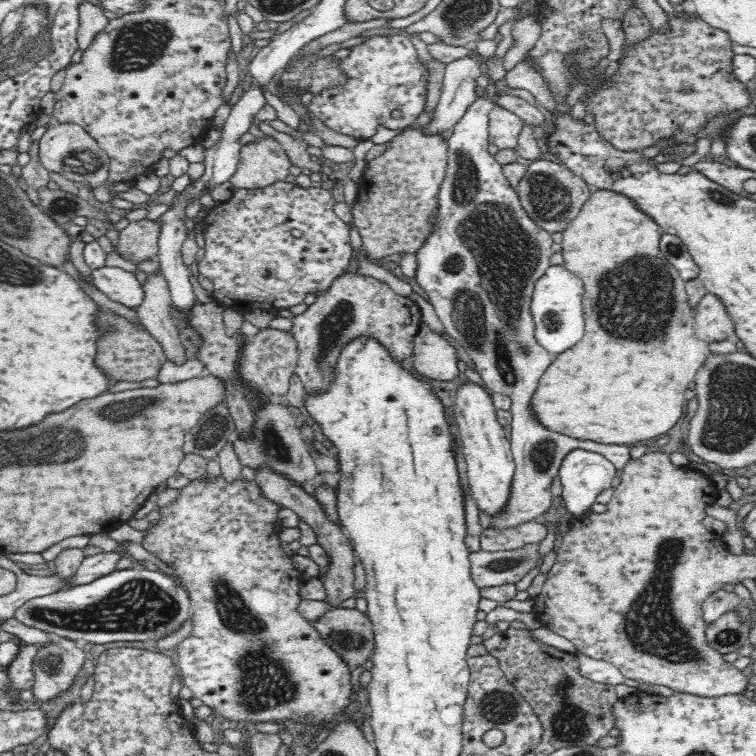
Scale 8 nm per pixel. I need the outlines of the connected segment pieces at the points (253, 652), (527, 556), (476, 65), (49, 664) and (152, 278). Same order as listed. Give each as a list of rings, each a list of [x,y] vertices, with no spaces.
[[[222,473],[217,475],[204,475],[195,478],[192,482],[178,489],[178,496],[169,504],[158,506],[158,520],[143,530],[142,540],[139,545],[172,568],[174,574],[186,584],[189,590],[189,599],[191,602],[191,625],[192,628],[176,646],[178,654],[178,670],[183,678],[185,686],[188,686],[193,692],[193,696],[200,698],[203,704],[213,708],[216,714],[225,716],[230,720],[254,720],[256,722],[276,722],[280,723],[282,718],[293,718],[294,720],[306,720],[319,724],[319,727],[326,726],[329,720],[338,721],[340,712],[349,704],[349,696],[352,690],[350,683],[350,668],[346,663],[332,650],[329,645],[323,641],[319,632],[308,622],[298,610],[298,606],[303,599],[300,597],[299,590],[304,584],[303,572],[300,571],[292,561],[293,555],[288,555],[282,549],[282,541],[278,533],[282,528],[278,519],[278,512],[282,506],[278,503],[264,497],[262,488],[255,479],[247,480],[243,477],[228,481]]]
[[[527,544],[518,550],[490,552],[478,550],[470,553],[471,576],[478,589],[517,584],[535,565],[538,544]]]
[[[470,47],[471,53],[445,66],[440,100],[434,111],[434,120],[428,124],[428,133],[443,132],[453,127],[477,100],[476,80],[482,76],[480,53]]]
[[[58,636],[36,647],[31,693],[40,702],[56,696],[72,684],[84,662],[87,648],[79,648],[76,641]]]
[[[162,271],[148,273],[143,287],[144,301],[135,307],[141,324],[164,346],[168,360],[184,364],[184,349],[178,337],[171,292]]]

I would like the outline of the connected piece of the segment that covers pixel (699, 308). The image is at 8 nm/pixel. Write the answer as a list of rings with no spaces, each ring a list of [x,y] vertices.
[[[707,292],[695,307],[696,335],[709,344],[734,338],[734,324],[727,314],[722,299]]]

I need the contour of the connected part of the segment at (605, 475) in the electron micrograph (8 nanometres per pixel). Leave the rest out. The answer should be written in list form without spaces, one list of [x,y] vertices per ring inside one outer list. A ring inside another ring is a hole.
[[[574,450],[564,458],[558,472],[558,478],[563,486],[561,492],[562,500],[568,514],[573,517],[580,517],[589,512],[590,506],[602,490],[610,488],[610,482],[615,476],[615,466],[604,455],[588,450]]]

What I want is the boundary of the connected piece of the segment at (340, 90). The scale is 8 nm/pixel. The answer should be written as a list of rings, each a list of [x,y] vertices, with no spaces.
[[[378,35],[356,45],[348,57],[342,59],[348,82],[328,88],[312,97],[308,110],[326,127],[350,134],[358,140],[370,139],[378,126],[390,130],[411,125],[426,107],[428,71],[418,58],[416,48],[406,35]]]

